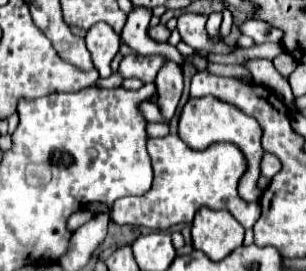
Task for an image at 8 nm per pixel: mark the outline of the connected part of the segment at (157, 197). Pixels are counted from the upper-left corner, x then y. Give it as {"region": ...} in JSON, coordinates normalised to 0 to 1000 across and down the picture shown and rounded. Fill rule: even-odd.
{"region":[[[585,502],[487,509],[480,554],[500,605],[500,686],[467,723],[408,723],[363,760],[363,812],[389,834],[474,834],[493,849],[546,849],[572,827],[624,827],[650,768],[748,775],[794,841],[827,841],[853,790],[846,745],[801,745],[775,716],[781,657],[801,635],[801,583],[761,531],[703,531],[663,561],[618,546]]]}

